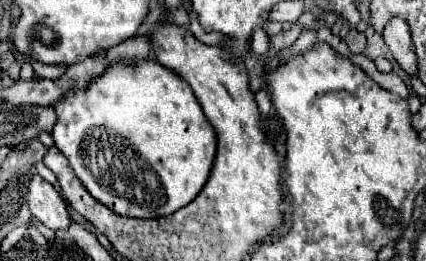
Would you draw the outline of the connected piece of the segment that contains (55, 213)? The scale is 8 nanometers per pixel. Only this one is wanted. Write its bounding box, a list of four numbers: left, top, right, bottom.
[27,176,71,230]

